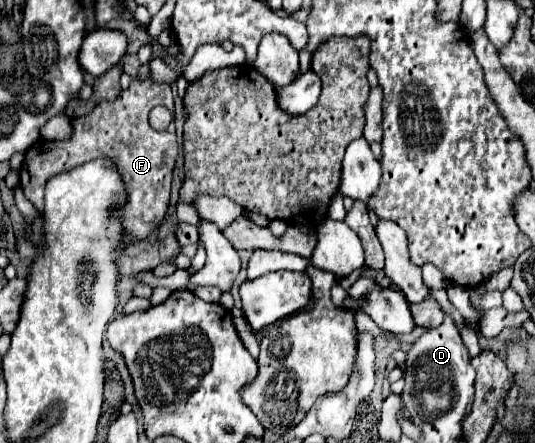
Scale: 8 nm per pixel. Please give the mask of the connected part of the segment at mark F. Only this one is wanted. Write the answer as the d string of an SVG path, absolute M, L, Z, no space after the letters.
M133 78L131 86L123 90L113 102L99 102L95 110L85 116L73 118L71 128L73 134L69 140L37 140L29 152L25 152L25 160L19 168L19 178L27 200L37 208L43 216L43 190L49 178L55 174L73 170L87 160L107 158L121 172L121 180L125 184L127 200L119 206L119 222L123 226L123 244L135 244L145 240L155 228L161 226L167 208L169 208L169 192L171 192L171 176L177 158L177 140L175 140L175 122L169 128L157 132L149 126L149 110L155 106L165 106L174 115L174 98L171 86L165 82L155 82L151 78L139 80Z

